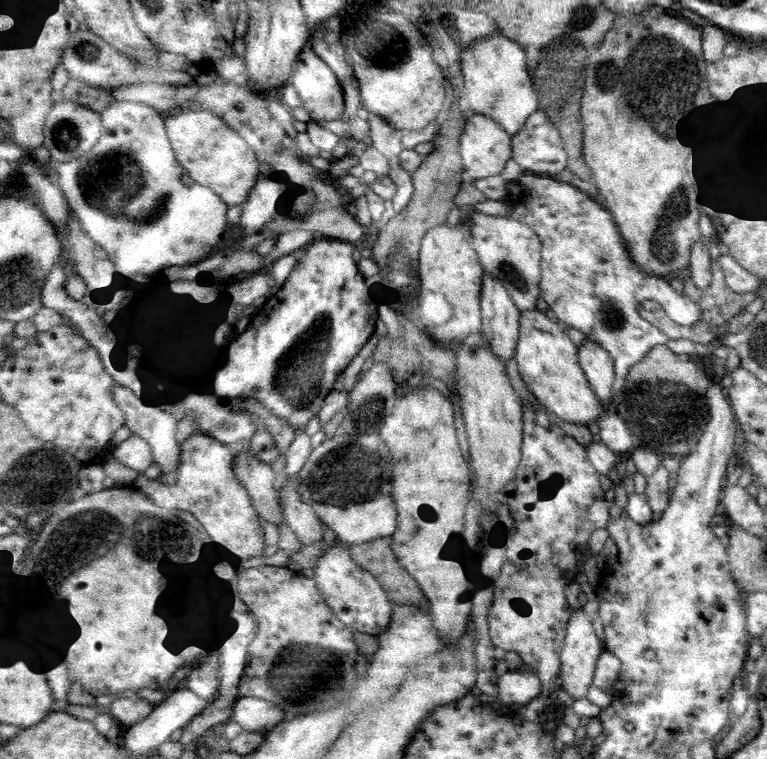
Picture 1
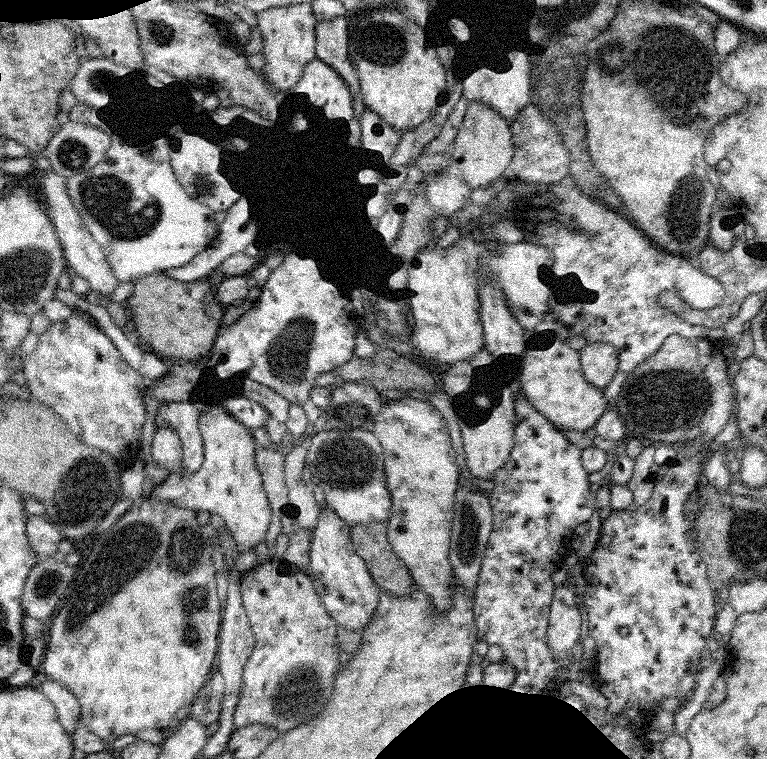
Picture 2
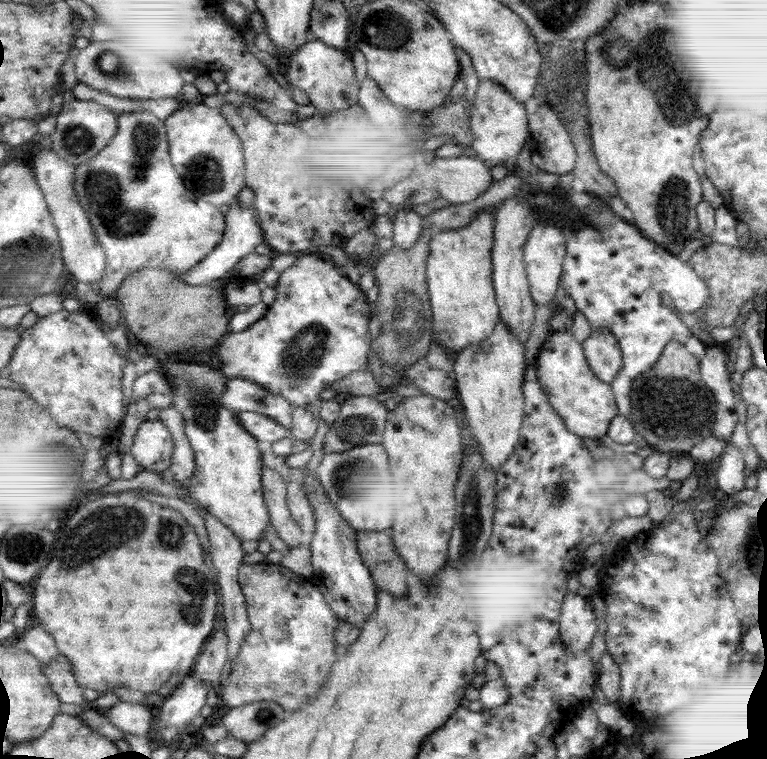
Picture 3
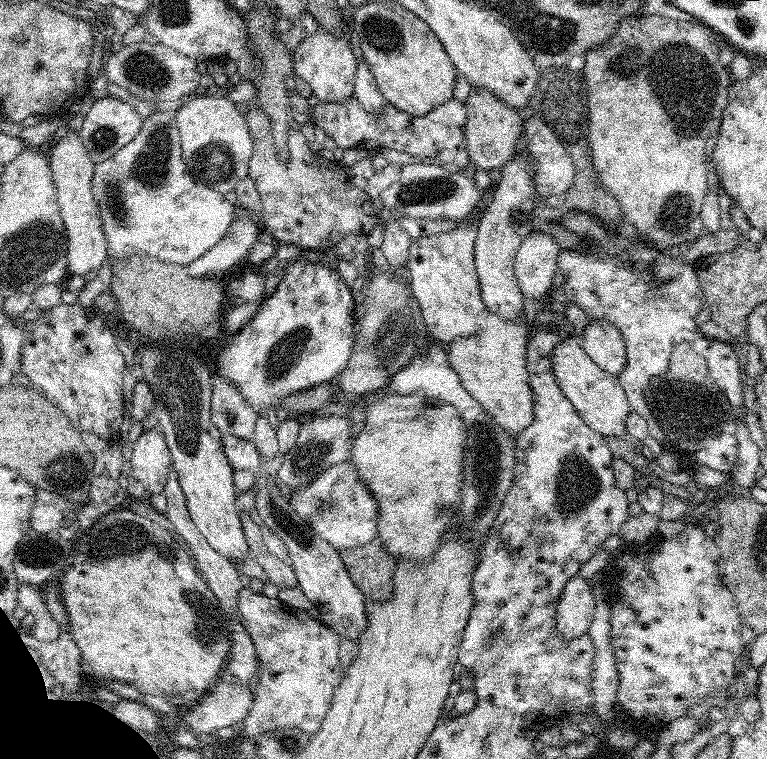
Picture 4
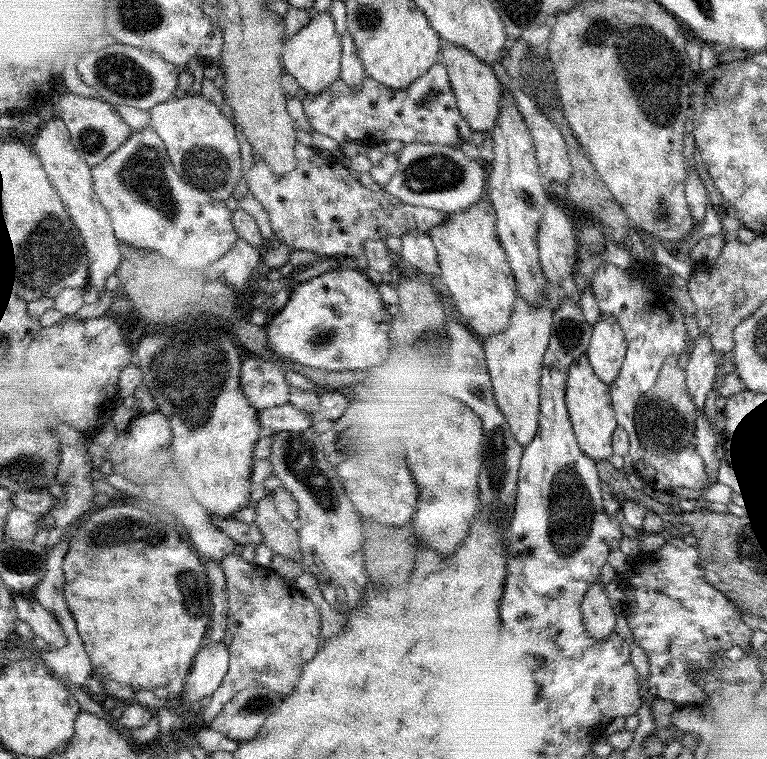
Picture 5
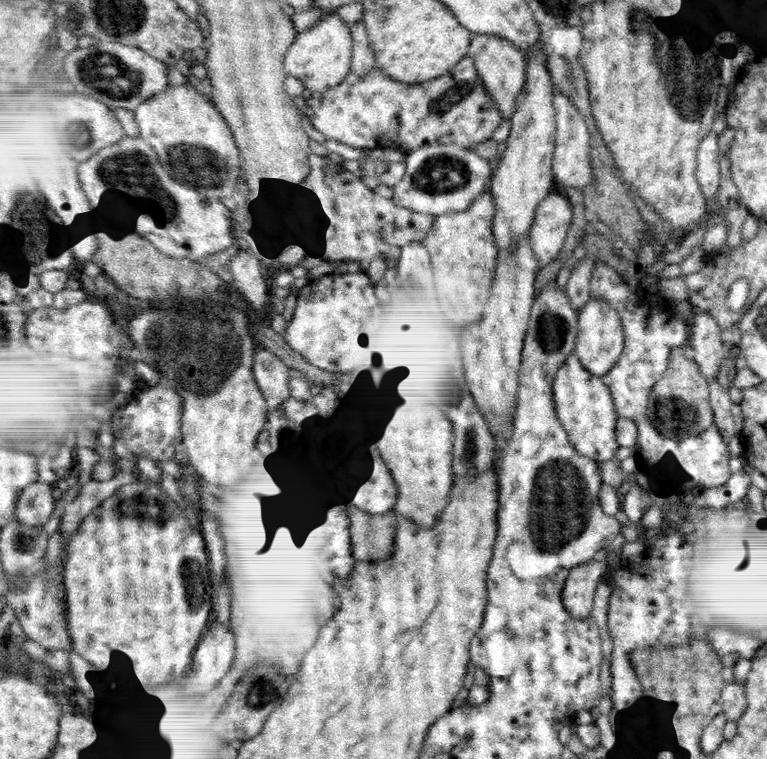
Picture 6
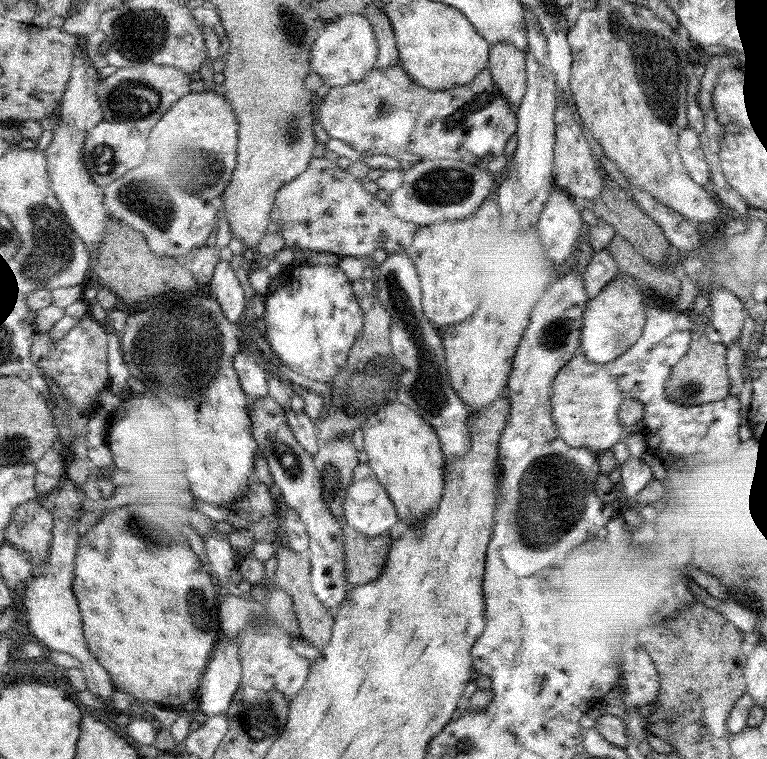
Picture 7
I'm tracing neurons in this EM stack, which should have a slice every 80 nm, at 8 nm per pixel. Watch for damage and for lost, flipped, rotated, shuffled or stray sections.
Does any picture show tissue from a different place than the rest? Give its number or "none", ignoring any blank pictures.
none

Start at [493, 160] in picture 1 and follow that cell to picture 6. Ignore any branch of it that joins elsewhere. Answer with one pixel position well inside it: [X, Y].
[504, 67]

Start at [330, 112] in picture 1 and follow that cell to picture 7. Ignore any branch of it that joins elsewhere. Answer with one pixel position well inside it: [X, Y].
[346, 54]

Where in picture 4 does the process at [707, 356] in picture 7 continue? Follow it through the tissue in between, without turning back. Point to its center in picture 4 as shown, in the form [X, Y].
[687, 405]

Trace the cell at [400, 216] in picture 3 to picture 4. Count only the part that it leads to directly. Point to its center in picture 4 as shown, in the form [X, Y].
[397, 246]

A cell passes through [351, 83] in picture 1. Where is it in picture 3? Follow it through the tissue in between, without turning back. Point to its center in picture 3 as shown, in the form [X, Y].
[329, 24]

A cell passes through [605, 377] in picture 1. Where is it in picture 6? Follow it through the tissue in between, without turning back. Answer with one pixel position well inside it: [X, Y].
[601, 336]

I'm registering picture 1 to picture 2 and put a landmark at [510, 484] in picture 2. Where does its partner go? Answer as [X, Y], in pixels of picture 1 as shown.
[523, 484]

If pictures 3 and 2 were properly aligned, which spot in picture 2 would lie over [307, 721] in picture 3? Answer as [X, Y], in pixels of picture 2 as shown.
[301, 730]

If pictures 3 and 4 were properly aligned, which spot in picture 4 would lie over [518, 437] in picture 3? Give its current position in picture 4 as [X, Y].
[534, 424]

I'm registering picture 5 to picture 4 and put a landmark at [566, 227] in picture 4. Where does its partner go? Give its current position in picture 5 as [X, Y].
[573, 216]

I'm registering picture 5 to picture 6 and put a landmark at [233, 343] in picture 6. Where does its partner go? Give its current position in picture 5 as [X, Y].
[224, 350]

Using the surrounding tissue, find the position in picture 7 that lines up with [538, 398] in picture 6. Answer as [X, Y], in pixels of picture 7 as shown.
[529, 399]

